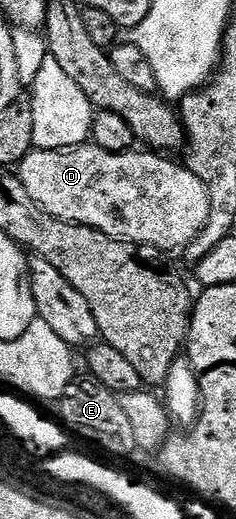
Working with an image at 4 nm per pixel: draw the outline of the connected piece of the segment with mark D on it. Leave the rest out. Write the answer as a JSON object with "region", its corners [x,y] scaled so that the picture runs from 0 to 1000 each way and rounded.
{"region":[[[398,274],[271,291],[136,289],[72,318],[72,337],[123,370],[123,382],[140,382],[140,389],[157,389],[157,397],[174,397],[225,420],[415,439],[428,451],[462,459],[648,478],[678,487],[725,486],[737,478],[788,480],[792,472],[826,464],[835,451],[852,451],[869,428],[886,428],[886,370],[852,347],[771,314],[737,316],[703,299],[636,289],[572,291],[453,293]]]}

